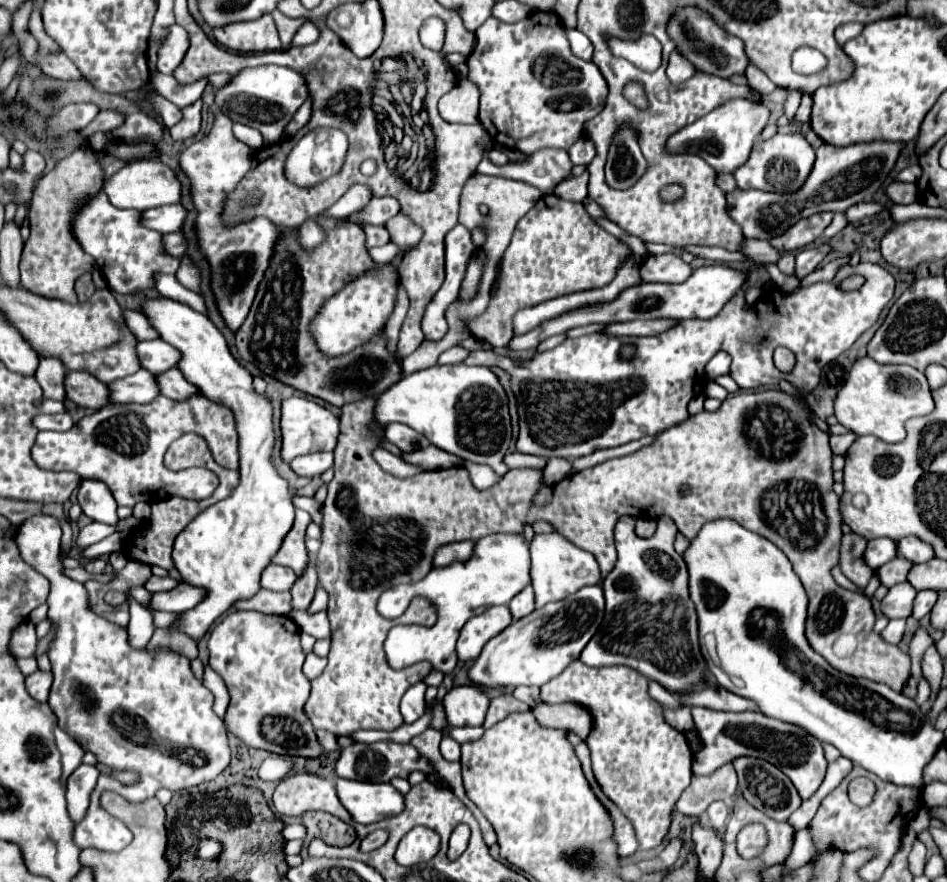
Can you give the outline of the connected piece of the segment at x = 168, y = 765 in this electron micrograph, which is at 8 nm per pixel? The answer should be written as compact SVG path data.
M33 515L33 517L25 519L25 521L21 523L21 527L17 529L15 543L17 543L19 551L21 551L23 561L29 563L33 569L37 569L41 575L45 575L45 577L49 579L49 583L51 583L51 593L49 593L47 605L49 605L49 619L51 619L51 623L57 625L57 635L55 635L55 641L51 643L51 649L49 649L49 659L51 659L51 667L53 667L51 671L53 671L53 677L55 677L55 679L53 679L53 687L51 687L51 695L49 695L49 707L51 707L53 713L57 715L59 727L61 727L71 739L75 739L85 751L91 751L91 753L97 757L99 763L107 763L107 767L111 767L113 771L133 771L133 773L137 773L137 783L135 783L135 785L123 785L123 783L119 783L119 781L117 781L115 777L111 777L111 775L99 775L97 787L95 787L95 791L93 791L93 795L91 795L91 805L89 805L89 809L87 809L87 815L85 815L85 819L83 819L81 823L75 825L75 831L73 831L73 841L75 841L75 845L77 845L79 849L93 847L93 849L99 849L99 851L119 851L119 849L123 849L125 845L131 843L133 835L131 835L131 831L127 831L127 827L125 827L123 821L119 821L117 817L109 815L109 813L101 807L101 803L99 803L101 793L103 793L103 791L115 791L115 793L119 793L121 797L125 797L127 801L131 801L131 803L141 803L141 801L147 801L147 799L155 797L155 793L157 793L159 789L169 789L169 791L177 793L177 791L181 791L181 789L195 787L195 785L199 785L199 783L205 783L205 781L215 779L215 777L229 765L229 759L231 759L231 749L229 749L229 741L227 741L227 727L225 727L223 719L215 715L215 711L213 711L213 695L211 695L211 691L207 691L207 689L201 685L201 681L193 675L187 657L183 657L183 655L179 655L179 653L175 653L175 651L171 651L171 649L167 649L167 647L157 647L157 649L153 649L153 651L149 651L149 649L133 649L133 647L129 645L127 627L119 627L119 625L115 625L115 623L111 623L111 621L107 621L107 619L101 619L101 617L97 617L95 613L87 611L87 593L85 593L85 587L83 587L81 583L71 581L69 577L61 575L61 569L63 569L63 567L61 567L61 561L59 561L61 525L59 525L59 519L57 519L57 517L53 517L53 515Z

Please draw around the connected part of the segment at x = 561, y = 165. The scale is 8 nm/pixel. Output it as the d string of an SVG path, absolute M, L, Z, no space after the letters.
M547 149L535 155L529 155L525 163L509 163L505 167L493 165L485 153L483 161L477 167L477 173L523 181L547 195L547 193L553 193L555 187L571 175L571 169L573 169L573 163L569 163L567 151Z

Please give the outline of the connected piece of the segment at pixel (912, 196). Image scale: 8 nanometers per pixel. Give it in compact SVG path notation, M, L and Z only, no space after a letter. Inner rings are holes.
M893 181L889 185L889 197L895 201L895 203L913 203L917 201L917 187L915 183L899 183L899 181Z

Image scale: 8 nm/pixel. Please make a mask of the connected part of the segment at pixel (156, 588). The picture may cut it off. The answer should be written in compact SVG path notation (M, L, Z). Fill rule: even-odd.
M155 575L145 583L145 587L147 587L149 591L153 591L153 593L159 593L159 591L171 591L171 589L177 587L177 585L179 585L177 579L171 579L171 577L155 577Z

